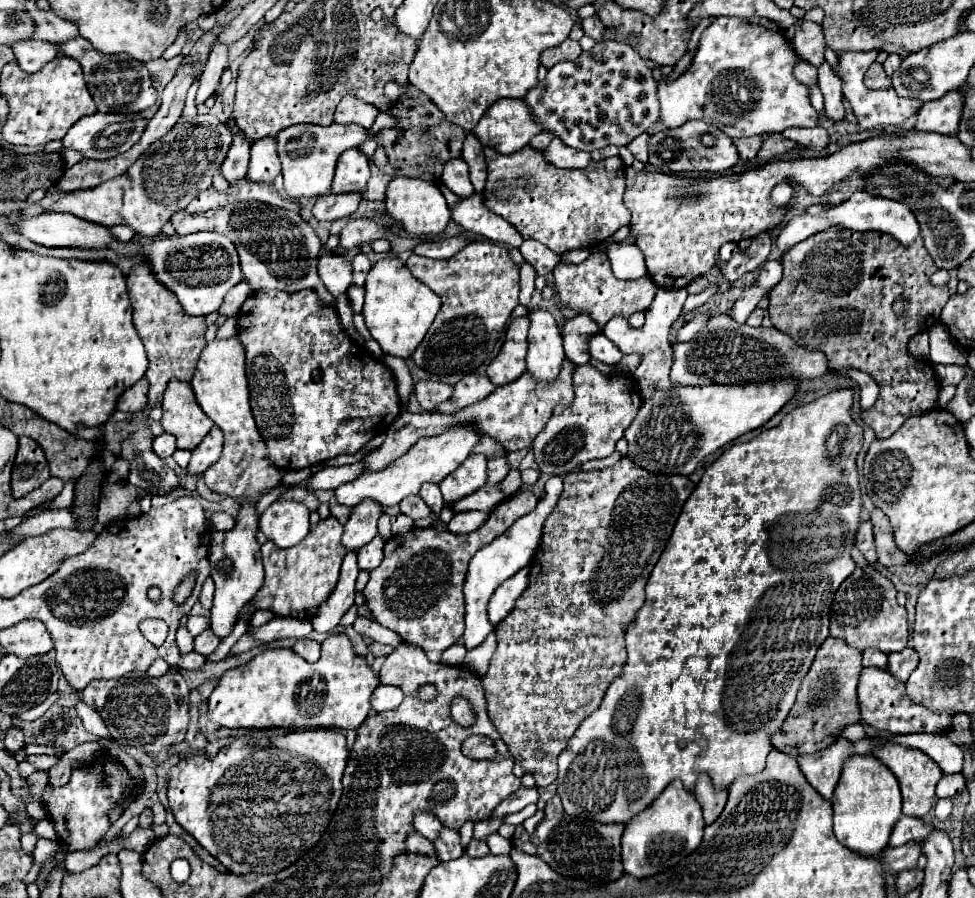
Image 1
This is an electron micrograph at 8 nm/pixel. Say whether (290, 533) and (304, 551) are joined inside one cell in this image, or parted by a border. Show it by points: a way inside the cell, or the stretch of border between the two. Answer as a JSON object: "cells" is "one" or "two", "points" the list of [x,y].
{"cells":"two","points":[[268,541],[274,542],[282,549],[292,548],[295,544],[303,541],[303,538],[307,536],[311,528]]}

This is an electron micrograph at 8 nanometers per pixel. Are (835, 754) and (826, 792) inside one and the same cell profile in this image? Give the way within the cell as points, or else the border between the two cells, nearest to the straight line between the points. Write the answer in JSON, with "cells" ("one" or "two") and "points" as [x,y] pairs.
{"cells":"one","points":[[830,781]]}

